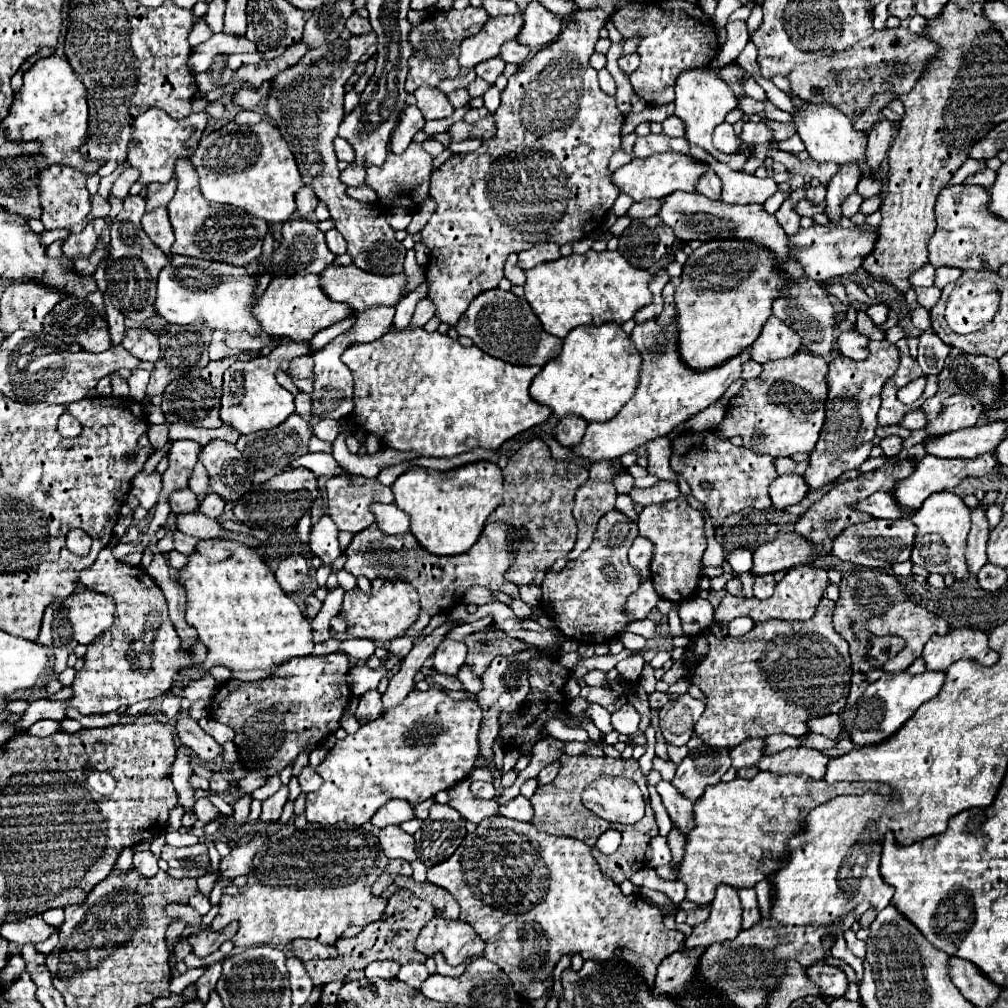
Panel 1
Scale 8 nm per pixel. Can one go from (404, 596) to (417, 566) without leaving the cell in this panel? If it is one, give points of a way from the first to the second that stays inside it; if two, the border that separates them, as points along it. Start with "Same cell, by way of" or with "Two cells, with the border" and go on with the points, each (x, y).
Two cells, with the border (372, 582), (376, 578), (384, 578), (392, 582), (402, 581), (411, 584), (412, 588), (415, 588), (419, 594), (420, 613), (418, 619), (402, 636)

